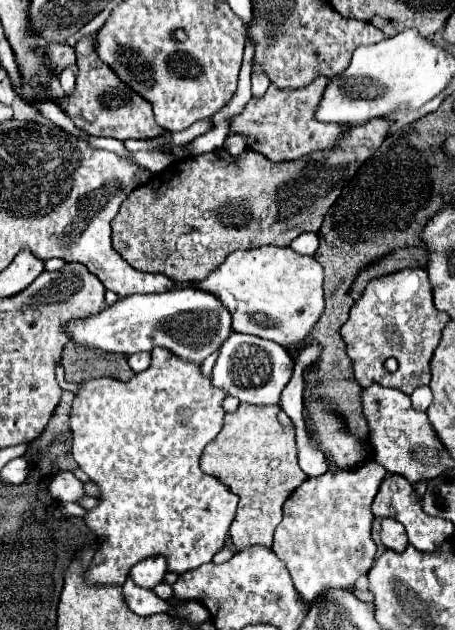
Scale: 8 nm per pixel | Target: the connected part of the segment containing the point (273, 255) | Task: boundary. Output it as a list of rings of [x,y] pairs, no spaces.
[[[264,246],[232,252],[220,268],[190,286],[216,296],[232,314],[232,330],[254,334],[286,346],[298,344],[314,328],[322,310],[322,266],[292,248]]]

